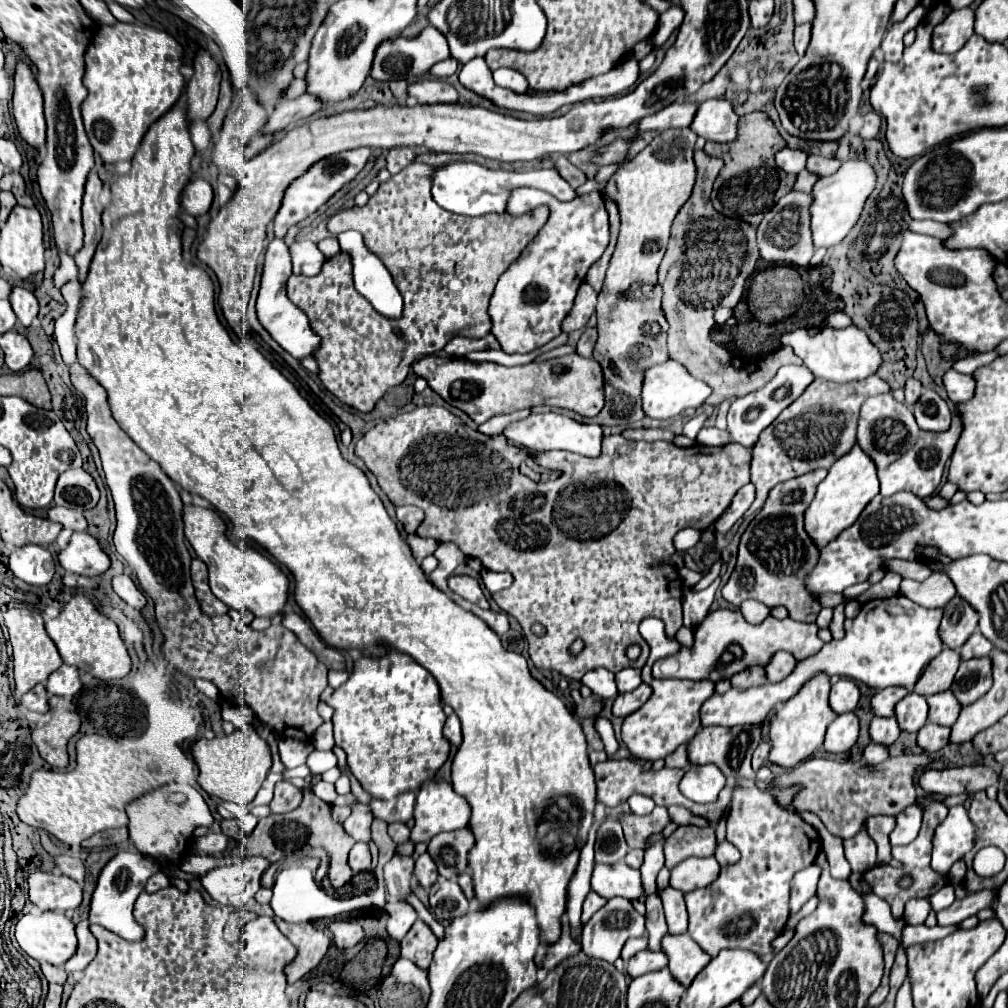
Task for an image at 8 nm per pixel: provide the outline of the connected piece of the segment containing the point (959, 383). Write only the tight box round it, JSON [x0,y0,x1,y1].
[943,370,975,404]

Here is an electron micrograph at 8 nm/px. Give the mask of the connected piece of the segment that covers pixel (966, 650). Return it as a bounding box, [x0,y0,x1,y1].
[959,630,993,660]

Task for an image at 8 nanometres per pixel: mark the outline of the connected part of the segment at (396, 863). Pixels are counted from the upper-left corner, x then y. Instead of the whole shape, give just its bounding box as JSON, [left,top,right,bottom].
[383,852,413,900]

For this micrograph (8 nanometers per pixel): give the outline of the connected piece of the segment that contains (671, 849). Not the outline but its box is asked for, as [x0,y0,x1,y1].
[665,826,715,868]

